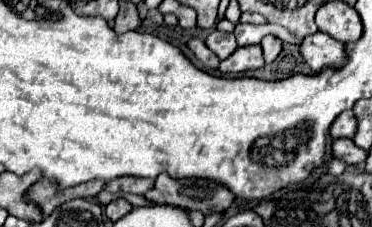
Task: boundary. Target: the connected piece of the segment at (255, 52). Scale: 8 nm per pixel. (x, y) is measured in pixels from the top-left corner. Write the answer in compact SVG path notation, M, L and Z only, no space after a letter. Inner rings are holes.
M245 46L237 48L229 58L219 64L221 74L239 74L245 70L263 68L263 52L261 46Z

